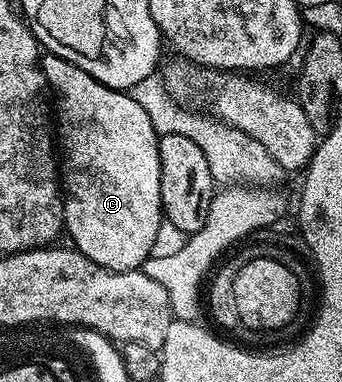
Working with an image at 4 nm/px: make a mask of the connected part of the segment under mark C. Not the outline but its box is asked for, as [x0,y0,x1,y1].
[40,54,165,269]

